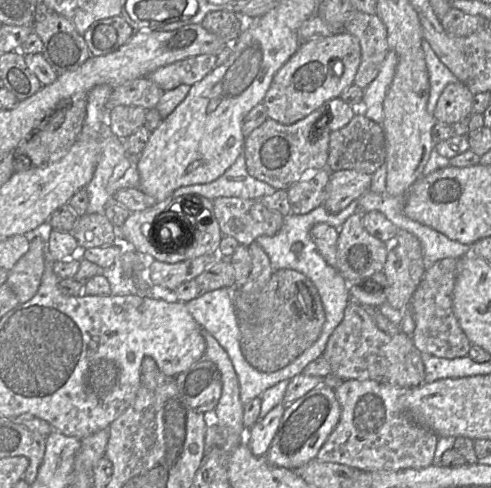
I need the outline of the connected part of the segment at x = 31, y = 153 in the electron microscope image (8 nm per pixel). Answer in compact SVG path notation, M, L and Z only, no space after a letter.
M87 97L73 98L60 105L13 150L14 172L27 171L60 160L79 138L85 120Z

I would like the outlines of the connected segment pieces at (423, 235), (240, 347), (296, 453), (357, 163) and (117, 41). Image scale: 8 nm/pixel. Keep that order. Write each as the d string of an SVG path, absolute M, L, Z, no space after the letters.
M404 214L404 221L399 222L399 230L413 234L420 241L425 260L425 270L445 258L460 259L471 254L471 246L449 239L444 234L429 226L411 220Z
M352 201L342 211L332 214L321 205L306 214L288 214L274 236L260 236L255 241L267 254L273 274L259 293L247 293L238 286L233 289L219 288L202 292L186 302L186 307L198 325L210 333L228 354L237 374L240 400L243 405L261 395L272 386L300 375L304 368L322 356L330 335L344 317L344 310L350 301L349 284L337 268L329 265L320 254L310 236L312 227L327 223L339 229L352 214L365 213L358 201Z
M322 385L287 404L277 433L265 457L274 467L295 470L316 458L329 435L338 424L341 406L334 389Z
M356 112L344 127L330 133L327 169L330 172L356 170L372 175L385 163L385 135L381 124L367 118L362 112Z
M121 16L94 22L83 37L91 56L103 56L126 44L135 30Z

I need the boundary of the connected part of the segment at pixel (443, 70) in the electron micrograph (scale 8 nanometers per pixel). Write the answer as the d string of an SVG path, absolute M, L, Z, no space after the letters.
M423 38L422 49L429 76L430 92L427 111L433 115L438 99L449 84L458 82L455 75L439 60L430 44Z

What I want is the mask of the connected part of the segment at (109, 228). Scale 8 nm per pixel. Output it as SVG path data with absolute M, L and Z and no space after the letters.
M85 213L79 216L70 233L78 245L85 249L111 246L117 237L117 229L103 213Z

